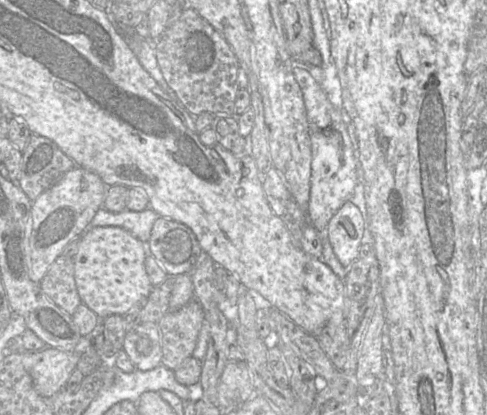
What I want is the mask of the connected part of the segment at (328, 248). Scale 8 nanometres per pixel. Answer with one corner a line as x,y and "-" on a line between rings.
293,66
293,75
303,96
306,117
310,128
311,143
311,191
307,210
308,222
323,235
322,261
342,280
348,269
337,259
333,248
325,236
330,220
337,211
350,201
353,190
358,183
358,151
348,134
349,122
343,109
335,108
328,100
321,85
302,66

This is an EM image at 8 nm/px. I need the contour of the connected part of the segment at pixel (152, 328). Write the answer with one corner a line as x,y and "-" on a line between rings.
156,323
137,325
125,334
123,349
137,370
147,371
162,364
158,325

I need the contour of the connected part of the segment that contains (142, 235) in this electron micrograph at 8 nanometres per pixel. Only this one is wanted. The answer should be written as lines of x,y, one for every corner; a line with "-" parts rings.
101,207
89,223
88,228
98,226
120,227
128,231
136,239
147,244
151,236
153,224
159,217
149,207
143,211
130,211
126,209
119,213
113,213

